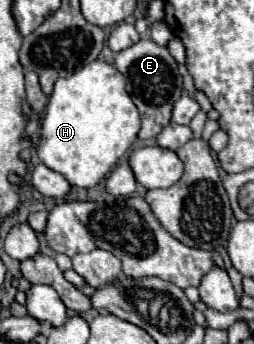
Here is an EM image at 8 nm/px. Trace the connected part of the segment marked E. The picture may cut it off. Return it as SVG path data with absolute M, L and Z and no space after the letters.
M141 39L133 47L119 51L115 57L115 65L125 75L129 95L141 113L143 125L139 131L139 139L157 137L161 133L161 129L171 123L173 103L183 93L183 79L181 79L175 59L167 51L167 47L161 47L151 39Z

